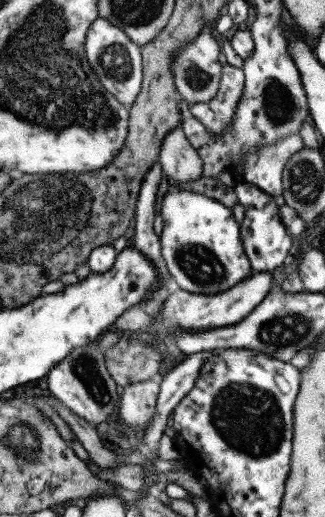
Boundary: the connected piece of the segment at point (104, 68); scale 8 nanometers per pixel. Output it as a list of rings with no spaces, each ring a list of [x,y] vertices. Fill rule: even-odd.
[[[99,18],[88,29],[85,53],[102,86],[116,96],[120,103],[130,108],[140,93],[144,79],[141,47],[135,45],[119,27],[112,25],[106,19]]]

